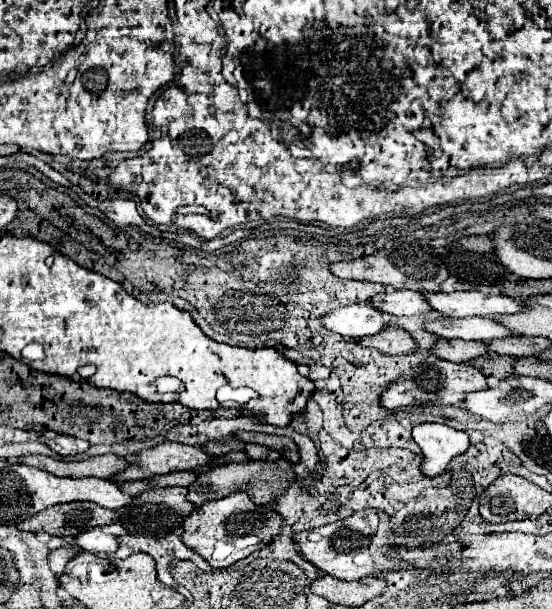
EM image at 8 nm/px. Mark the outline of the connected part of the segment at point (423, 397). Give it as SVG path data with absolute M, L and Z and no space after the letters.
M430 359L422 365L416 365L416 369L410 369L402 377L398 377L390 385L390 389L382 395L382 405L386 409L398 409L408 405L458 405L464 401L466 393L480 391L480 389L488 389L488 383L486 383L486 375L474 365Z

